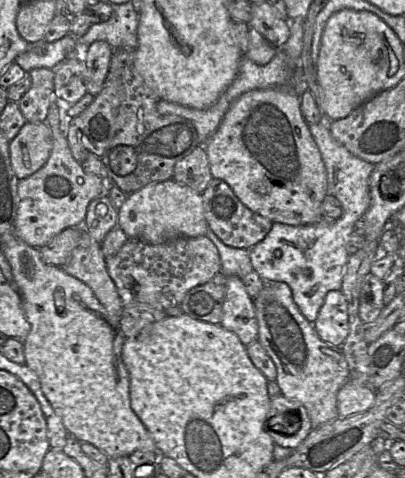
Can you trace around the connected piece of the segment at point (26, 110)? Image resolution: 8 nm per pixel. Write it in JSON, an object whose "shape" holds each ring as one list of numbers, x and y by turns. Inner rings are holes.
{"shape":[[36,68,28,73,30,89,17,102,27,120,31,123,46,121,52,97,55,95,54,70]]}

